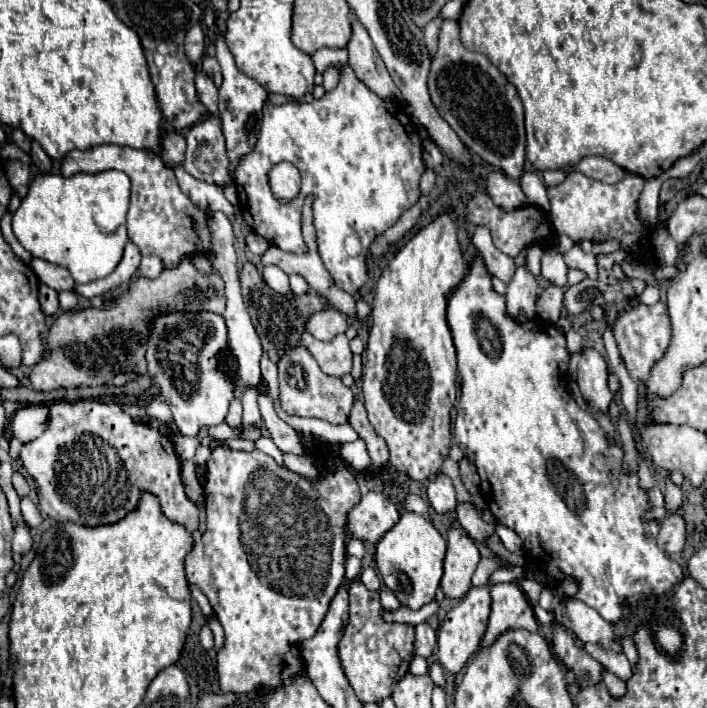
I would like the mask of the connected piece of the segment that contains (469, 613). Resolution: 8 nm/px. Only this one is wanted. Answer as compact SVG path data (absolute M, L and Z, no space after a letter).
M512 568L512 570L496 570L492 576L490 576L490 582L480 586L480 588L470 588L470 592L460 600L458 606L454 606L440 630L438 630L438 662L452 674L460 672L460 668L468 662L468 658L472 654L476 654L478 646L480 646L480 640L486 632L486 624L488 624L488 616L490 616L490 588L494 584L500 584L500 582L512 582L516 580L518 576L522 574L522 568Z

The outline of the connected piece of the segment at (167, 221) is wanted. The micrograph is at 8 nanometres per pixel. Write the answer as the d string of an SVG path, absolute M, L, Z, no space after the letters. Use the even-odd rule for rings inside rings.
M104 144L90 150L72 150L60 166L62 176L72 176L78 172L96 174L104 170L120 170L128 174L132 182L132 200L128 210L128 236L138 246L142 256L158 256L166 270L172 270L180 258L190 258L194 254L212 250L212 236L208 230L208 214L198 210L196 204L182 192L176 176L162 158L150 150L136 150L128 146ZM204 218L204 240L200 238L198 224Z

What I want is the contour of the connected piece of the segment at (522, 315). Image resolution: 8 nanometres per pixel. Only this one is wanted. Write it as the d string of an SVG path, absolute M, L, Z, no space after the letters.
M520 266L504 294L506 314L516 322L536 318L536 298L538 298L536 290L538 290L536 278L528 272L526 266Z

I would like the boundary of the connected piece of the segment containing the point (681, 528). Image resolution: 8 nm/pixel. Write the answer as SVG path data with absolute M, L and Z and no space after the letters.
M670 514L660 528L658 534L658 546L666 552L666 554L678 554L684 548L686 542L686 524L684 518L678 514Z

